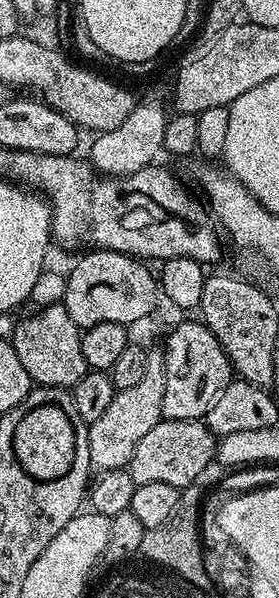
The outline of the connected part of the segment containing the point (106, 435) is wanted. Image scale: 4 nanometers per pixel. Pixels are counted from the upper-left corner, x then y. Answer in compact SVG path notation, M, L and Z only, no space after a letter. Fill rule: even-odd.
M147 351L144 378L140 378L137 386L115 391L108 410L104 410L104 414L100 414L96 422L89 424L88 450L95 473L107 472L110 468L126 468L136 450L136 442L140 442L140 438L144 438L144 434L148 434L148 430L152 430L152 426L156 426L158 421L163 419L162 399L165 377L166 365L163 353Z

